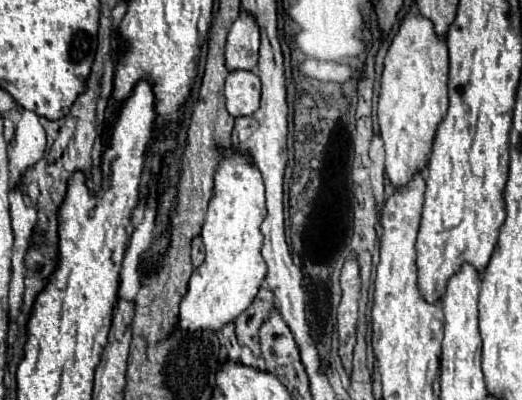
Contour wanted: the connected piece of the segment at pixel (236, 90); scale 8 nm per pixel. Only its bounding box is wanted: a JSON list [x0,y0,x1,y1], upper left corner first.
[225,72,261,116]

